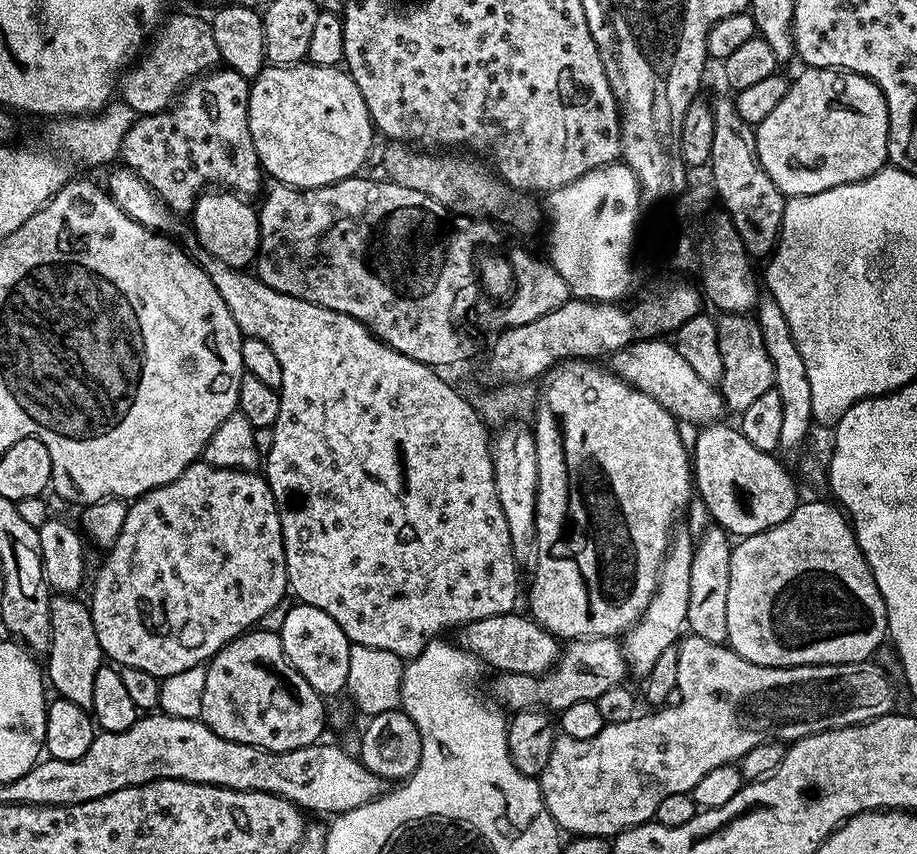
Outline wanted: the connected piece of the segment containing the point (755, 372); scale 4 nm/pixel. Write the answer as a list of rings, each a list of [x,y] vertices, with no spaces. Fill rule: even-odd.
[[[725,312],[716,320],[718,350],[722,350],[722,378],[719,382],[724,407],[729,413],[739,414],[759,396],[773,391],[772,366],[756,318],[743,312]]]

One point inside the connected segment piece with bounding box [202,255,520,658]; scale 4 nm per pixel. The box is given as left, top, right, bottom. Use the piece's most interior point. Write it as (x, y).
(382, 473)

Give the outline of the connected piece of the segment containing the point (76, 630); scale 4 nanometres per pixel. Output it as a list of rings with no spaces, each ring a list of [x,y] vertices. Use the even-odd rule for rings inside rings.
[[[56,594],[53,595],[50,602],[50,646],[46,653],[46,659],[48,659],[46,680],[51,691],[53,688],[59,699],[74,702],[74,706],[91,709],[94,702],[94,678],[97,676],[98,670],[105,667],[106,657],[102,646],[98,642],[98,633],[94,630],[91,607],[85,601],[83,604],[82,601],[76,599],[80,598],[72,594]]]

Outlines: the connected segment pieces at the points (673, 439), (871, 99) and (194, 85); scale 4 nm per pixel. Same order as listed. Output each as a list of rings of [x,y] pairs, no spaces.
[[[571,358],[556,364],[539,381],[540,397],[536,400],[536,457],[538,458],[538,486],[536,487],[536,542],[534,556],[536,565],[532,568],[532,589],[528,592],[528,608],[533,620],[541,624],[547,632],[565,641],[589,636],[619,637],[639,620],[646,610],[650,598],[656,593],[656,579],[660,576],[660,566],[670,547],[668,531],[676,519],[685,515],[694,496],[694,468],[690,463],[690,452],[684,448],[680,437],[678,421],[665,408],[645,392],[633,388],[631,384],[617,376],[611,367],[599,368],[599,363],[584,358]]]
[[[839,68],[803,69],[797,80],[789,83],[786,94],[760,124],[755,125],[756,157],[762,170],[778,186],[785,197],[822,194],[834,186],[853,184],[873,176],[889,163],[888,158],[888,107],[879,86],[858,74]]]
[[[227,66],[217,67],[196,77],[181,91],[178,99],[163,112],[141,115],[124,136],[120,146],[119,159],[128,168],[149,184],[169,208],[177,214],[191,213],[197,196],[213,185],[223,186],[237,194],[259,193],[262,188],[260,159],[254,150],[248,125],[249,79]]]

